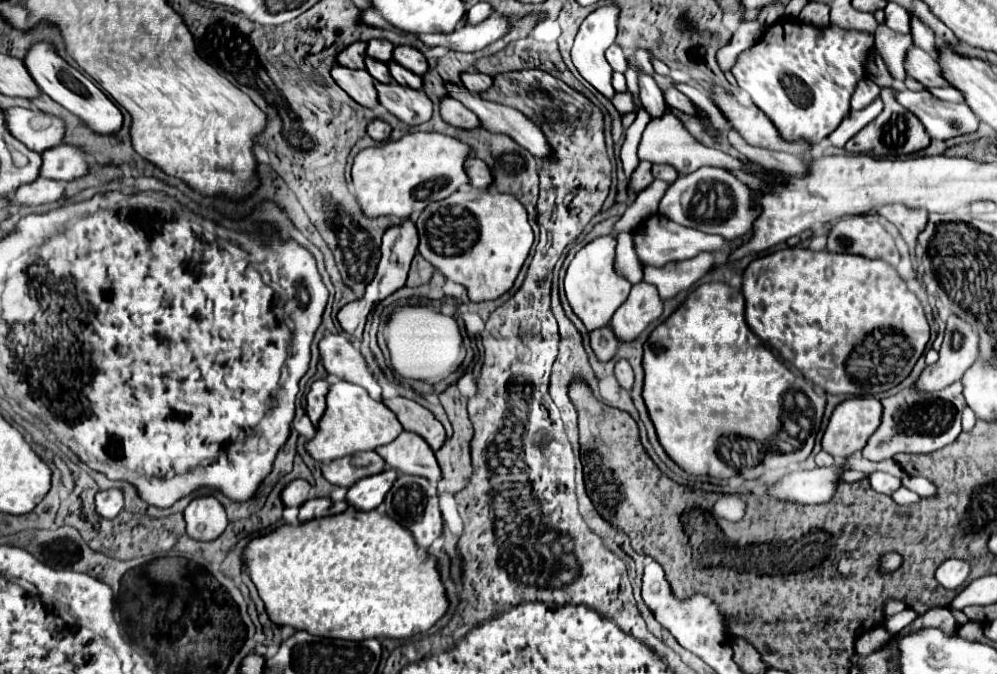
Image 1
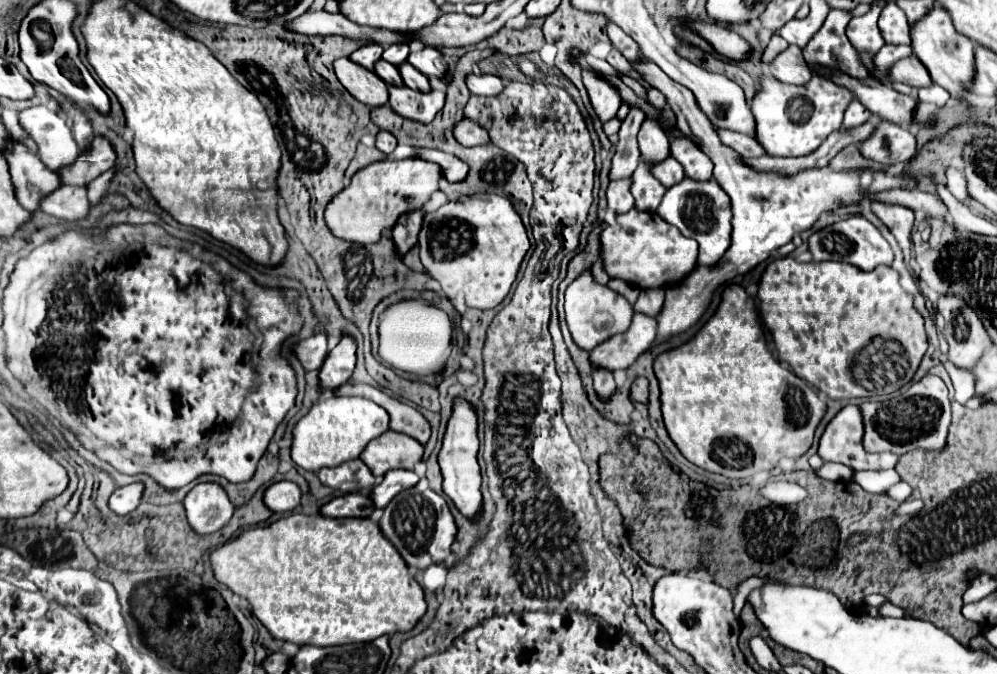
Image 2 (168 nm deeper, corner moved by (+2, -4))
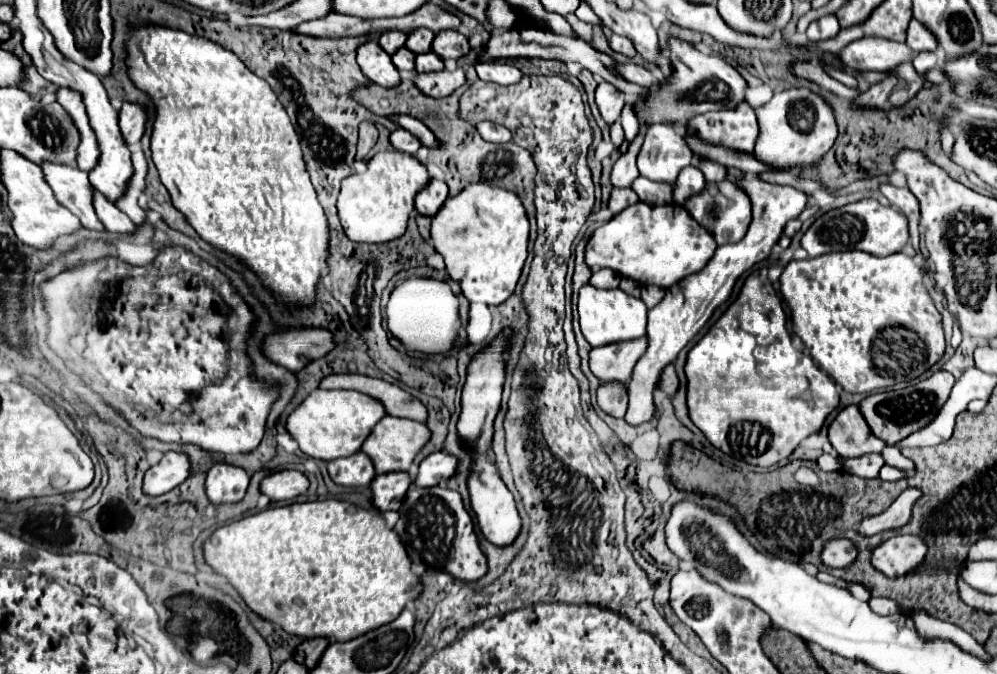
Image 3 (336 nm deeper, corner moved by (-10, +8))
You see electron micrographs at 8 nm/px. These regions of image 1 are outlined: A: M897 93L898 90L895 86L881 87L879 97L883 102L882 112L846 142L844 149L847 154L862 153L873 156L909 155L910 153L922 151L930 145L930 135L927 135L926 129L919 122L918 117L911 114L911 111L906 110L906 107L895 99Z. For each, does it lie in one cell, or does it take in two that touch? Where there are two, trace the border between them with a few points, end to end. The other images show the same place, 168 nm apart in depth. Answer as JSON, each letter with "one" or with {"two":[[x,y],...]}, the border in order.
{"A":"one"}

